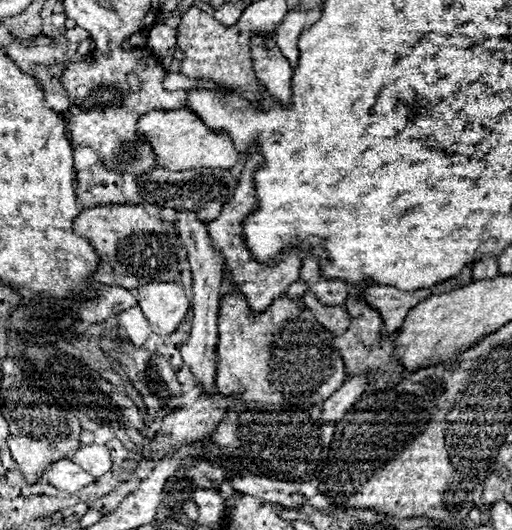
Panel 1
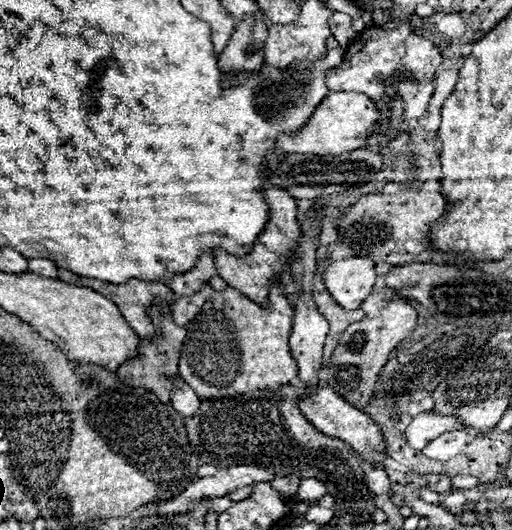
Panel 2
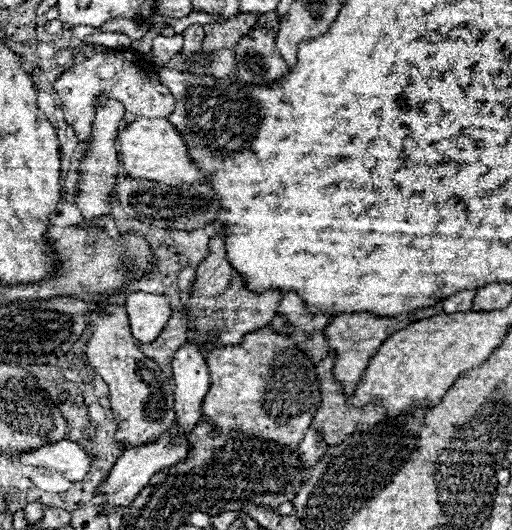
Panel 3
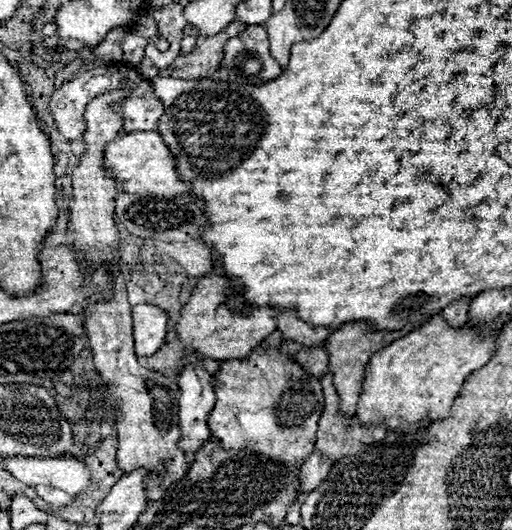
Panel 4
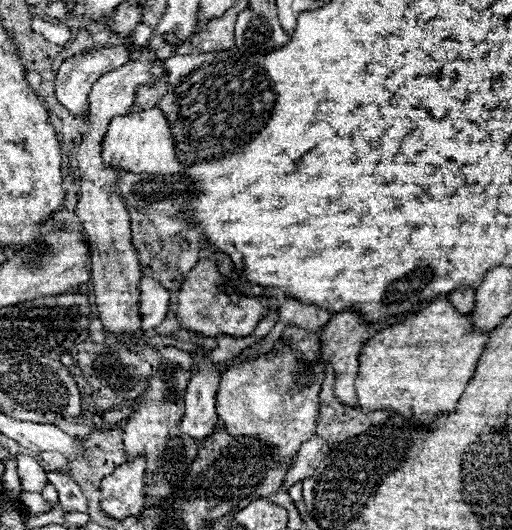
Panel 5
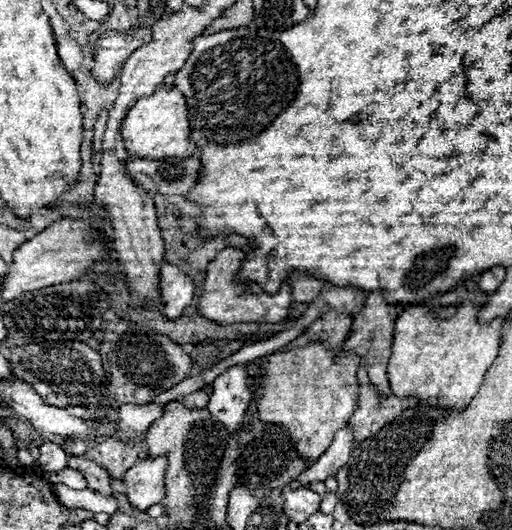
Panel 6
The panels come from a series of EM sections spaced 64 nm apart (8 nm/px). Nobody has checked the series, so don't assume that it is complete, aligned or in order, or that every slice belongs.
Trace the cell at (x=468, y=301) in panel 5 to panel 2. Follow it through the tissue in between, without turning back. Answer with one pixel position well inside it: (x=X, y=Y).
(x=42, y=268)

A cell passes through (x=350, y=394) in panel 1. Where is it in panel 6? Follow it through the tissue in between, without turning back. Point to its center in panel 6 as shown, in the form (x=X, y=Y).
(x=333, y=460)

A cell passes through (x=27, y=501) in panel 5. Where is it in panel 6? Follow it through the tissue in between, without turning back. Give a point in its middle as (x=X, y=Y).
(x=95, y=502)

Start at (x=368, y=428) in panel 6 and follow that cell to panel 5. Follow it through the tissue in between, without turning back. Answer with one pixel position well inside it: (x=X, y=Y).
(x=338, y=423)

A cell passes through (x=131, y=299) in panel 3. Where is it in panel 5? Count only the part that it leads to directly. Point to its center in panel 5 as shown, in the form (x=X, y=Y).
(x=154, y=300)

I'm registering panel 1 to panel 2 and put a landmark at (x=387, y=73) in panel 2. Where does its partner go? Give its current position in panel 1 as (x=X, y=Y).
(x=120, y=91)

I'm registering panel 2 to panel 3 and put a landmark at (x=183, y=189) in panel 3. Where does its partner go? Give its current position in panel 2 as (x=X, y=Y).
(x=320, y=159)

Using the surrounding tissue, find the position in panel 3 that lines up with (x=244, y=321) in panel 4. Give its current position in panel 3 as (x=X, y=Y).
(x=242, y=312)

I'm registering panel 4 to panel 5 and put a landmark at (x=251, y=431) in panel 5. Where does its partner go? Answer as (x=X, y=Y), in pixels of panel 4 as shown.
(x=246, y=454)

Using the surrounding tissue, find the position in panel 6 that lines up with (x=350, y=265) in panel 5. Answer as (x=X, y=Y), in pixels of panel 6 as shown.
(x=382, y=237)

